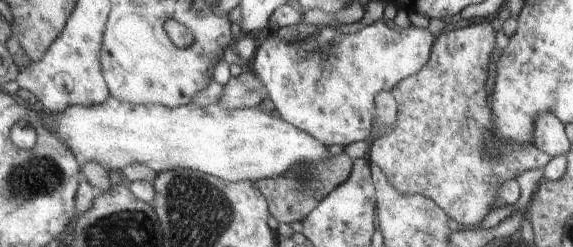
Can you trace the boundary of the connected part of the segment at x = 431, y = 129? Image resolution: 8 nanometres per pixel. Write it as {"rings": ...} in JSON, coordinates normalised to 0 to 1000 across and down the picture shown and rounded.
{"rings":[[[855,89],[775,121],[754,186],[747,259],[740,259],[740,275],[723,308],[712,308],[712,324],[698,324],[698,340],[681,364],[684,397],[691,405],[691,494],[684,534],[653,559],[642,599],[646,656],[663,680],[663,696],[695,777],[754,810],[782,891],[792,891],[810,923],[834,923],[834,907],[862,850],[859,826],[866,826],[866,777],[873,777],[873,745],[880,745],[880,729],[897,729],[914,688],[949,680],[963,656],[963,640],[942,615],[932,583],[914,599],[887,599],[880,583],[880,599],[869,607],[873,632],[848,632],[848,583],[859,575],[859,429],[848,421],[852,372],[845,340],[859,202],[862,121],[855,113]]]}

